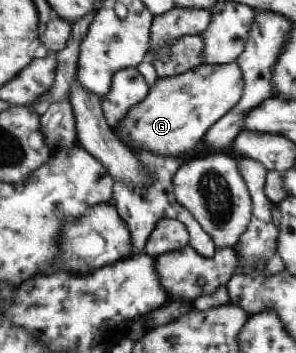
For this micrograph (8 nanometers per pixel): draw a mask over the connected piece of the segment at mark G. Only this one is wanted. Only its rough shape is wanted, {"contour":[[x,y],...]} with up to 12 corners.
{"contour":[[238,64],[158,78],[117,133],[181,155],[240,100]]}

